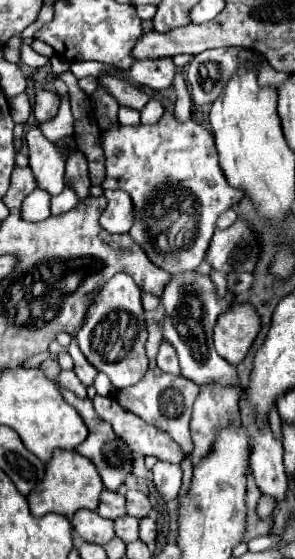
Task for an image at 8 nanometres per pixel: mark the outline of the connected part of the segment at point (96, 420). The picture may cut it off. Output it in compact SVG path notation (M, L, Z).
M60 389L60 391L62 391L62 395L64 395L64 399L80 413L82 421L84 421L86 427L88 427L88 437L86 437L86 441L80 443L74 451L80 453L80 455L84 455L86 459L90 459L90 461L96 465L96 469L98 469L98 473L100 473L102 483L104 483L106 489L116 491L116 489L124 483L126 475L132 471L132 453L124 447L124 443L120 443L120 439L114 435L112 427L110 427L108 423L104 423L104 419L100 419L100 417L96 415L96 411L94 411L90 399L78 399L78 397L72 395L70 391L64 391L64 389Z

